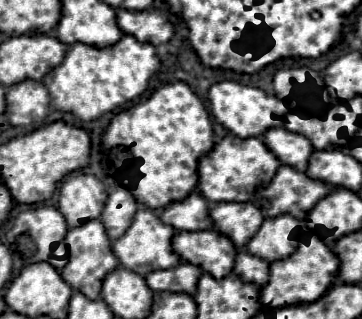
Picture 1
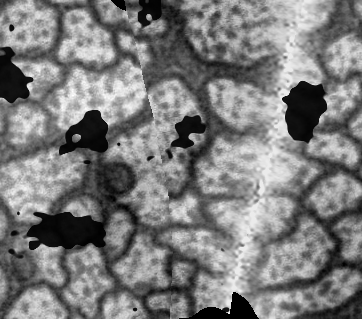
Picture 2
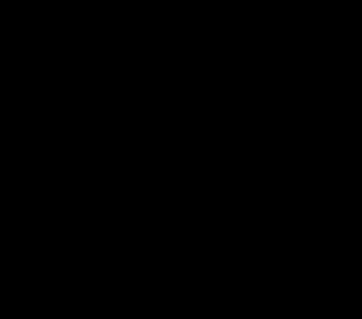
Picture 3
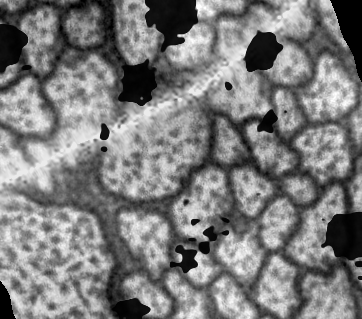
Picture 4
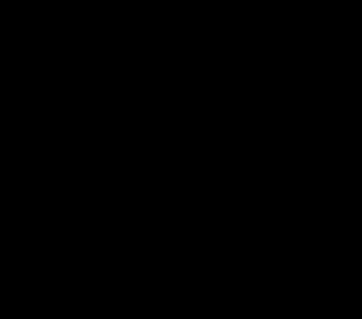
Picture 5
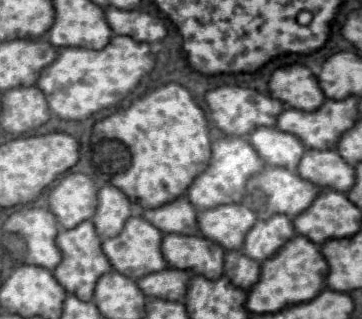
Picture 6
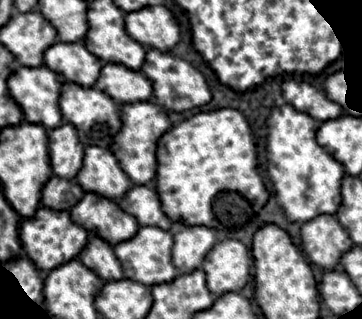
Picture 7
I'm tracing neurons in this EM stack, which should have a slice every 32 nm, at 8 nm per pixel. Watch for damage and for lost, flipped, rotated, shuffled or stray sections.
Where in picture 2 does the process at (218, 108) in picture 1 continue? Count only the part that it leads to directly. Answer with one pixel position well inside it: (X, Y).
(243, 106)

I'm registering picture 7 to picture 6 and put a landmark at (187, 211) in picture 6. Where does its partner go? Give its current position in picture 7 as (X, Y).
(139, 191)

